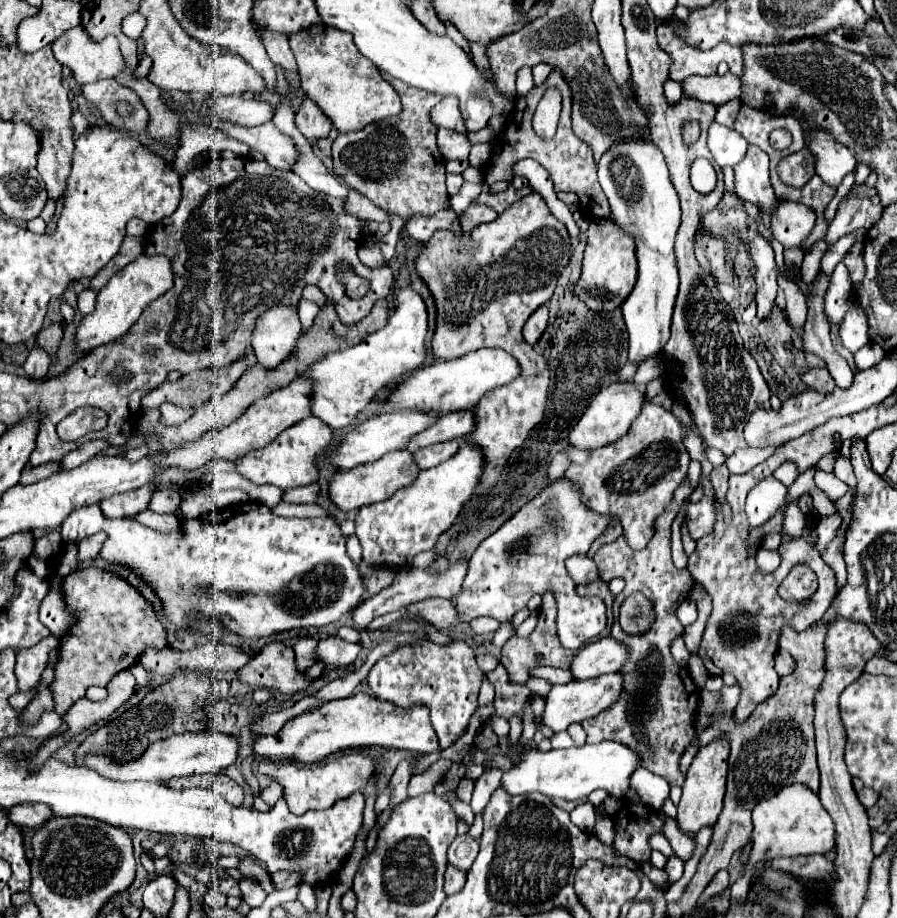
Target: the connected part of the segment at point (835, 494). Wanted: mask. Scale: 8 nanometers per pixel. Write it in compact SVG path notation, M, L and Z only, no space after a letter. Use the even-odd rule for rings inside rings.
M818 472L816 474L816 486L818 486L818 490L822 490L830 500L838 500L838 498L842 498L850 488L844 484L844 482L840 482L834 474L824 474L824 472Z

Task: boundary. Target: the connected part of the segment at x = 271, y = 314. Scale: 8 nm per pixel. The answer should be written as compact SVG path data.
M272 306L258 320L252 332L252 348L262 366L272 368L296 348L300 332L298 310L294 306Z

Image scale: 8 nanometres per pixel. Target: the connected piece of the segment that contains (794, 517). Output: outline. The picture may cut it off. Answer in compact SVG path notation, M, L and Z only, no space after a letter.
M796 502L786 504L786 510L783 511L782 532L792 538L799 538L804 528L806 528L806 522L804 522L804 514L798 510L798 504Z

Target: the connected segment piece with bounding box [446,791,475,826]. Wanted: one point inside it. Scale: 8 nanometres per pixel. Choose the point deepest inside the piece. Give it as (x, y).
(463, 811)

